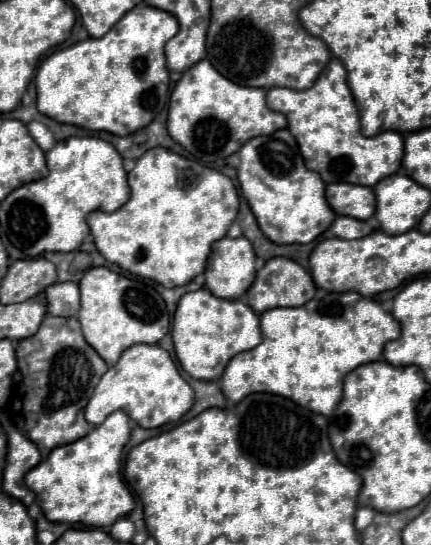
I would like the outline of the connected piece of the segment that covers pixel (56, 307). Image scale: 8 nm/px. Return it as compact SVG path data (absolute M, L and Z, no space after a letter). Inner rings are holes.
M55 282L45 292L49 302L49 314L69 318L79 312L79 284L77 282Z

